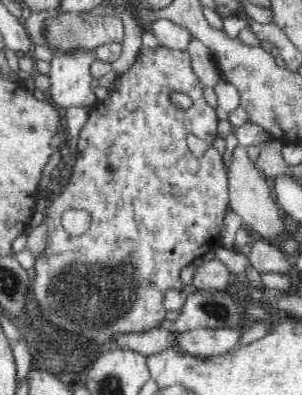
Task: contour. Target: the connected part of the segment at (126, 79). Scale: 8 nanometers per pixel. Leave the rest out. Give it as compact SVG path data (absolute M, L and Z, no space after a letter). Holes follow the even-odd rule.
M160 45L158 49L140 49L134 63L124 71L118 74L109 89L109 94L105 100L97 100L92 109L89 111L88 121L82 127L82 130L75 136L73 150L76 151L74 167L72 167L72 175L66 183L66 187L62 189L62 193L50 203L50 207L44 210L41 219L47 225L47 243L44 254L36 258L36 276L33 278L30 290L34 291L34 297L40 305L40 311L44 319L54 329L61 330L58 334L72 334L78 338L84 346L97 346L106 343L112 337L124 332L145 332L152 329L165 319L167 310L162 305L162 297L168 289L175 289L186 293L185 286L181 283L180 274L184 267L199 262L202 255L212 251L216 246L221 245L221 236L223 230L224 219L228 213L229 192L228 178L224 172L223 155L212 146L212 142L218 137L217 125L218 118L216 110L212 108L204 98L203 85L196 77L191 66L190 54L186 51L170 49ZM172 91L186 93L192 98L192 106L186 110L175 108L170 102L169 95ZM188 135L194 135L196 139L205 141L210 147L202 153L202 157L194 157L188 147ZM107 168L112 168L110 173ZM66 209L84 209L91 216L91 223L86 233L79 236L72 236L64 231L60 223L60 217Z

